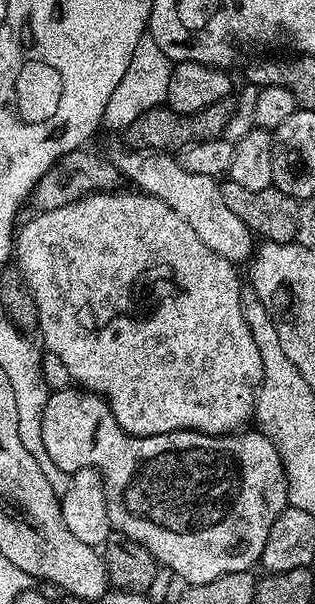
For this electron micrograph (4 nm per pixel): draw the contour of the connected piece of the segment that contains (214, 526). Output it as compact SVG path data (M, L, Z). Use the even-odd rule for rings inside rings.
M78 386L51 391L48 402L44 406L44 418L42 419L44 450L48 450L48 458L52 458L52 462L56 462L56 466L60 466L60 470L64 470L67 474L81 468L96 469L102 475L102 485L106 495L106 509L108 510L111 529L115 532L123 532L128 538L143 544L163 569L171 568L180 579L186 580L182 582L187 585L212 582L212 578L220 578L224 574L232 574L233 572L251 571L255 567L253 564L257 565L262 559L264 542L268 542L268 530L272 530L272 522L276 522L276 518L288 506L285 470L276 448L259 431L246 431L242 430L237 434L227 434L225 436L206 436L203 432L165 432L155 436L133 436L131 432L124 431L116 422L109 404L101 396L97 396L95 392L85 391ZM202 448L215 448L218 452L212 453L209 460L202 453ZM205 472L206 481L202 484L201 476Z

